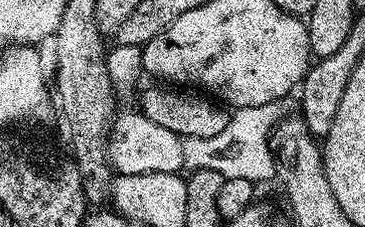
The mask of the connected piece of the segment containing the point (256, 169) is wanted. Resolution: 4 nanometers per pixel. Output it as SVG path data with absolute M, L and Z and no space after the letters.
M279 101L255 107L239 107L224 125L221 133L207 139L187 139L183 142L184 164L190 171L212 169L222 175L223 180L244 177L256 185L261 179L274 179L276 175L276 155L270 151L270 134L282 119L287 104Z

